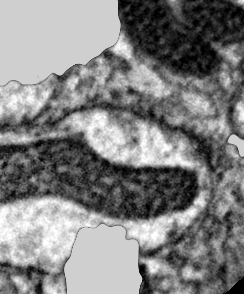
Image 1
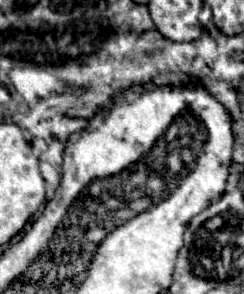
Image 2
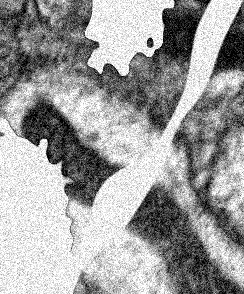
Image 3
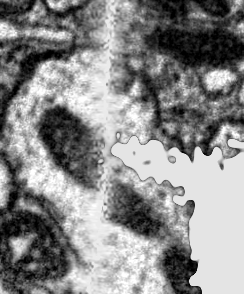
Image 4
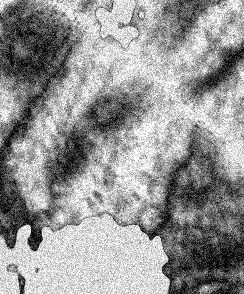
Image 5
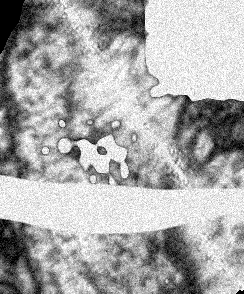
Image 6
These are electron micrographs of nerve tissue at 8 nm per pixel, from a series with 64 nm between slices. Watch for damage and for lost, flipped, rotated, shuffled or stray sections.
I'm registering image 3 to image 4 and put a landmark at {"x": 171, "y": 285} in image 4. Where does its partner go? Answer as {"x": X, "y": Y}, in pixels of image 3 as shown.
{"x": 181, "y": 284}

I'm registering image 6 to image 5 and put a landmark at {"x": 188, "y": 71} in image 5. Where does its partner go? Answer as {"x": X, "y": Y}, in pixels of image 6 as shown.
{"x": 153, "y": 259}

